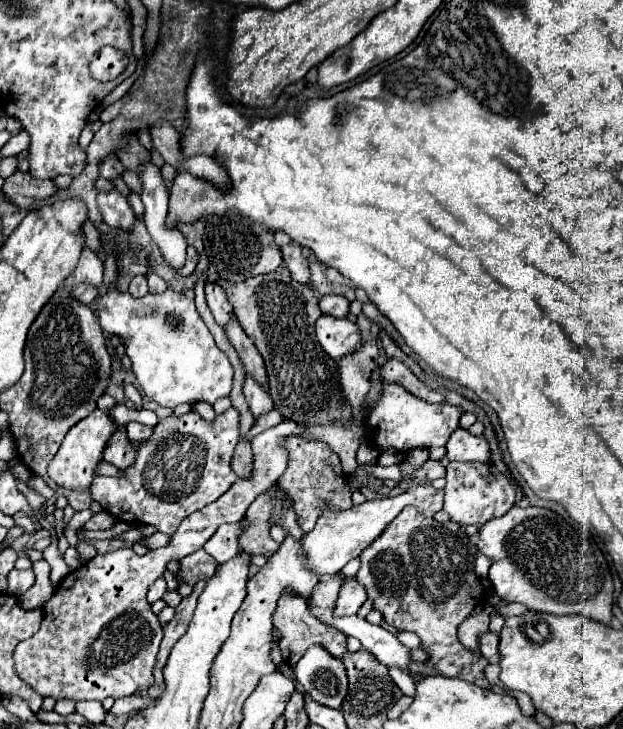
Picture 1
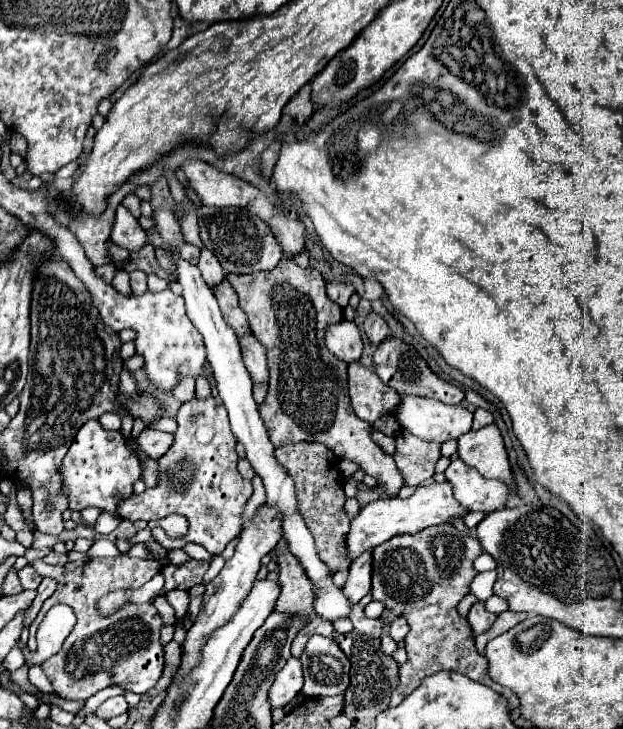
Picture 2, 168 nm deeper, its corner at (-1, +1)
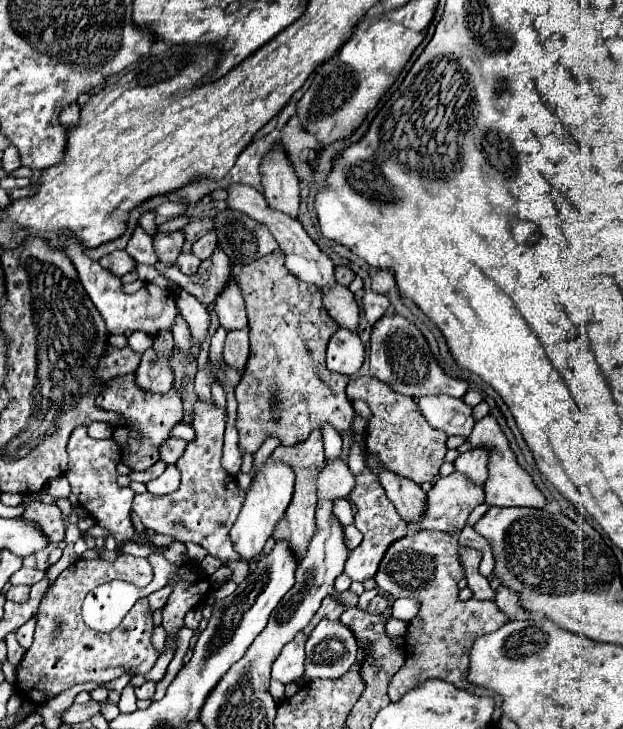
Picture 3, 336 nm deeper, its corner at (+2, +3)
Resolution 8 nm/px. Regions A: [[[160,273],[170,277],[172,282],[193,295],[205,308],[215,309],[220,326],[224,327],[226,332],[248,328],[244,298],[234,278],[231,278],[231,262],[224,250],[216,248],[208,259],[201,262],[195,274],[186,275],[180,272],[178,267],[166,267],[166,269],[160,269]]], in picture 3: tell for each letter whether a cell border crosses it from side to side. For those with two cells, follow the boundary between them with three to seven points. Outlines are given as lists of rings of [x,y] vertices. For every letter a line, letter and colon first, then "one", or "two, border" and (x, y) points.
A: two, border (231, 278), (215, 301), (215, 308)

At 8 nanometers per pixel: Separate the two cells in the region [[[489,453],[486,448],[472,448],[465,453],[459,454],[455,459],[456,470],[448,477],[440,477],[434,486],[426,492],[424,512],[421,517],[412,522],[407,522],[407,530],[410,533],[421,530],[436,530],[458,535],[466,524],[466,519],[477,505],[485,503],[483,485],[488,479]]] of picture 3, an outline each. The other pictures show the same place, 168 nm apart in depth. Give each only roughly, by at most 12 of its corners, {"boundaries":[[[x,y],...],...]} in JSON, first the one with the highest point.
{"boundaries":[[[472,448],[455,459],[455,471],[474,485],[488,479],[486,448]],[[454,471],[426,492],[410,533],[436,530],[458,535],[483,487]]]}

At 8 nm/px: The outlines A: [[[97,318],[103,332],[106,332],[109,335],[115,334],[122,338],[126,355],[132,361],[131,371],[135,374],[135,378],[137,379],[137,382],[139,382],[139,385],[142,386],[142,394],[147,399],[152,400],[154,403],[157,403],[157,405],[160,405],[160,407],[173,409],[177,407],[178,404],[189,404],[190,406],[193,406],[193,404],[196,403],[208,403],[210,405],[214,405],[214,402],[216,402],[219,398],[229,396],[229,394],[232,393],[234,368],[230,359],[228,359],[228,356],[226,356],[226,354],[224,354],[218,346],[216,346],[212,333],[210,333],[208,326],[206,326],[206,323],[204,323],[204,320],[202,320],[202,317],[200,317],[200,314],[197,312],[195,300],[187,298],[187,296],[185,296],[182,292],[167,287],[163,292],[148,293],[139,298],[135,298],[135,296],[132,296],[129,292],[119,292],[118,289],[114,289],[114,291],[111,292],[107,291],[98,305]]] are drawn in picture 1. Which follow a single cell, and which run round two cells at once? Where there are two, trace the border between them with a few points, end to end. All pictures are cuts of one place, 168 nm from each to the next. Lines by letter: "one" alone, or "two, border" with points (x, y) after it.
A: one

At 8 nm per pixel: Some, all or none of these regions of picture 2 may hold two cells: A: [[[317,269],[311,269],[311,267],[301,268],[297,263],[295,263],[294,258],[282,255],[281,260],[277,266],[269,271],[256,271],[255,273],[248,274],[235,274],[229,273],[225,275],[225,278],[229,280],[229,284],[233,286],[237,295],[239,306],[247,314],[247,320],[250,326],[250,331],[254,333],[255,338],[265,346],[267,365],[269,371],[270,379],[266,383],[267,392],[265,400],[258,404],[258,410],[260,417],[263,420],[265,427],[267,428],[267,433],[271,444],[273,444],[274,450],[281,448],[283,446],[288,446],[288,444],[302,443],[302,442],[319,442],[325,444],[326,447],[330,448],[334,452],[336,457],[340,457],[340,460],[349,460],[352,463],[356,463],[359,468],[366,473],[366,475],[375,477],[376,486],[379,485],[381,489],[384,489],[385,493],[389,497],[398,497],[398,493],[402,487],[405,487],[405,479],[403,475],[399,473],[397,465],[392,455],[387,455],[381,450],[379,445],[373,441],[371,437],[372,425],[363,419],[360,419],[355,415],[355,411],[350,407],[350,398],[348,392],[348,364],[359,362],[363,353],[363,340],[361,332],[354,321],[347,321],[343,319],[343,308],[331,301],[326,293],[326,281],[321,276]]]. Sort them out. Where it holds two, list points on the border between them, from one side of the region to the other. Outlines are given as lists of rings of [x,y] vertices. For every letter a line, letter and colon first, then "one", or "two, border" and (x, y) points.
A: two, border (343, 320), (331, 324), (326, 329), (324, 341), (326, 348), (347, 364)

